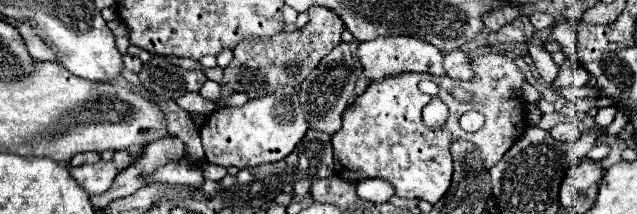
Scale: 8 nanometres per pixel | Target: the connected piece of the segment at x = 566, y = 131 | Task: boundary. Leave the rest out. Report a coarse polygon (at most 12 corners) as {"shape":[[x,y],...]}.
{"shape":[[573,122],[557,124],[551,136],[561,142],[575,142],[581,130]]}

